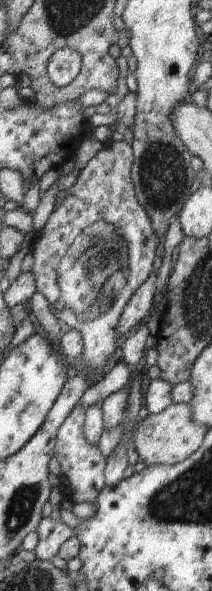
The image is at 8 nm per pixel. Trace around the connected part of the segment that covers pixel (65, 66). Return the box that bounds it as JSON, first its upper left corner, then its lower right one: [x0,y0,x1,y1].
[48,49,82,88]

